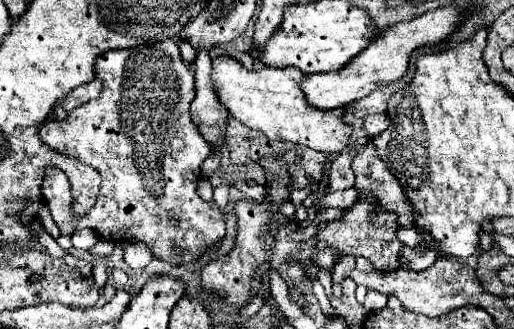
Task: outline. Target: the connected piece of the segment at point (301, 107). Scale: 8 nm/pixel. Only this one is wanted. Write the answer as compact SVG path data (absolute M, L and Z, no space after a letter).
M217 57L213 59L211 77L215 81L219 101L225 105L225 109L247 127L265 133L269 139L289 141L325 153L339 153L341 149L349 147L351 125L343 121L347 107L339 107L333 111L315 109L301 89L303 73L299 69L263 67L259 71L249 71L231 57Z

